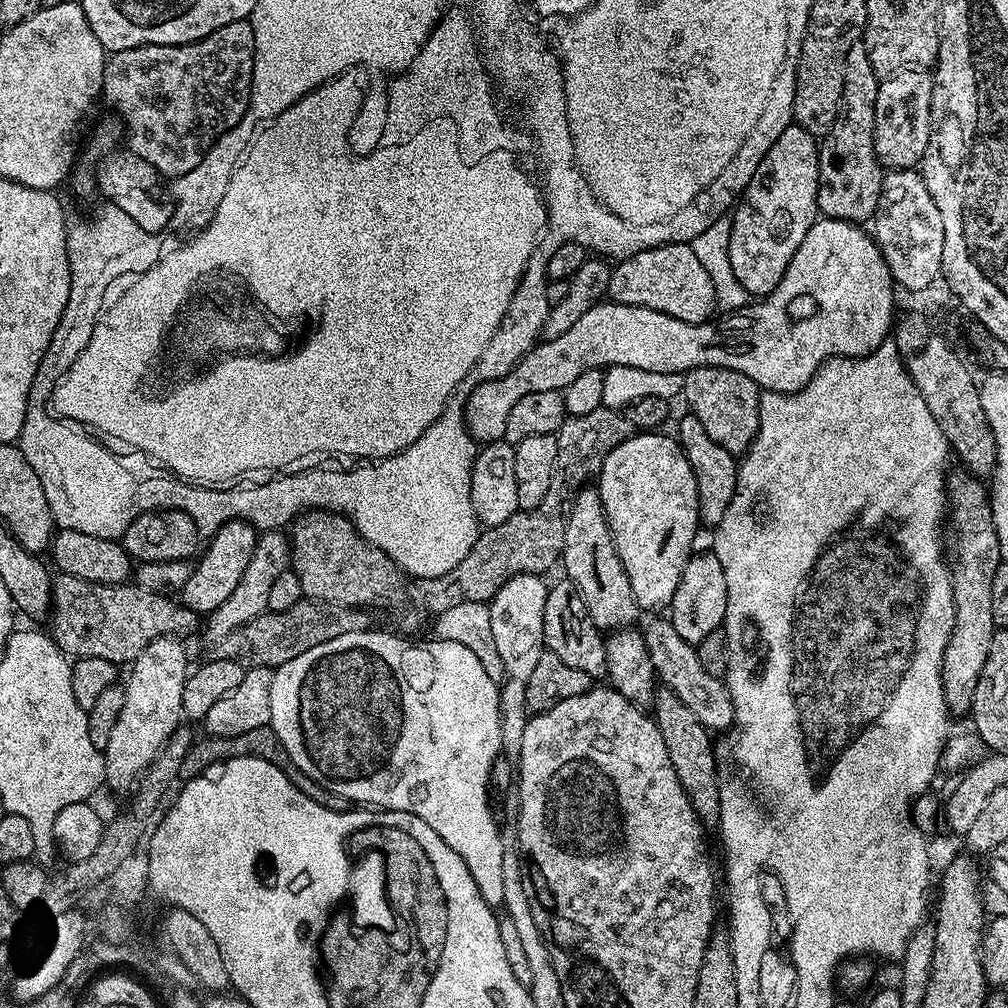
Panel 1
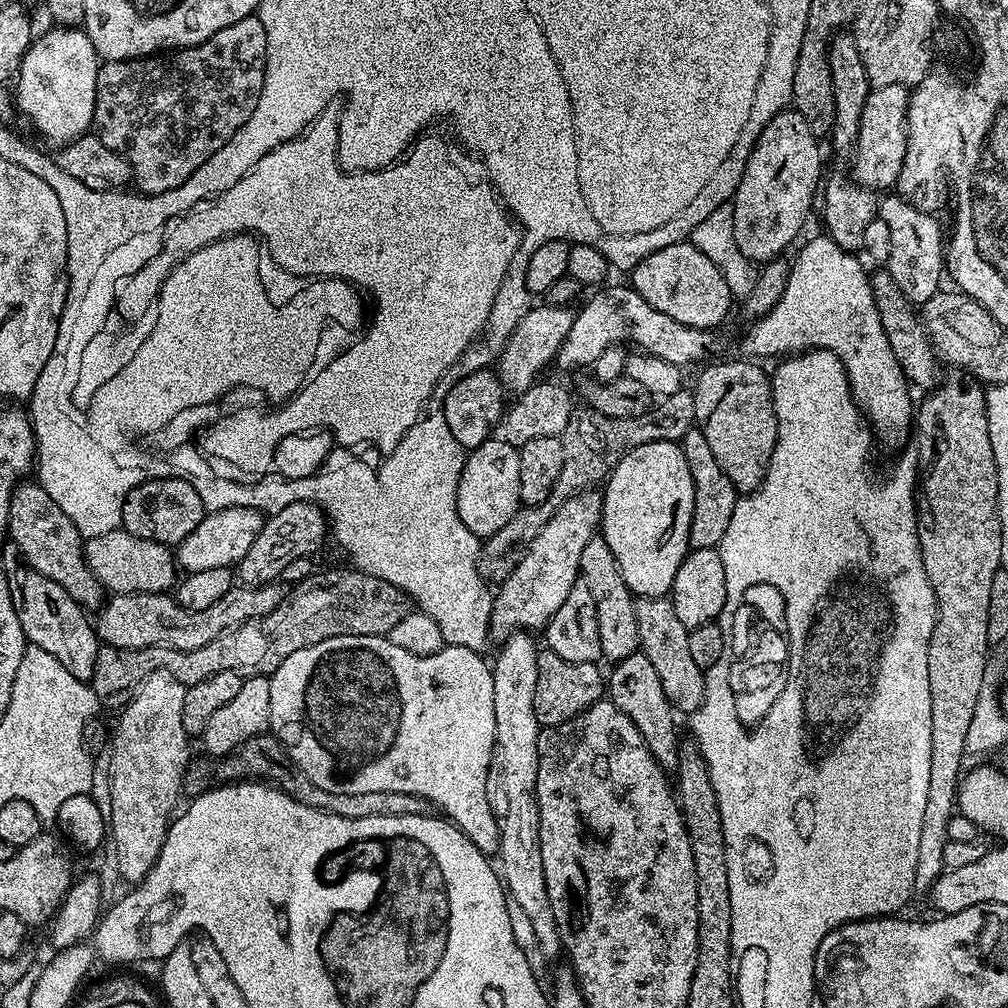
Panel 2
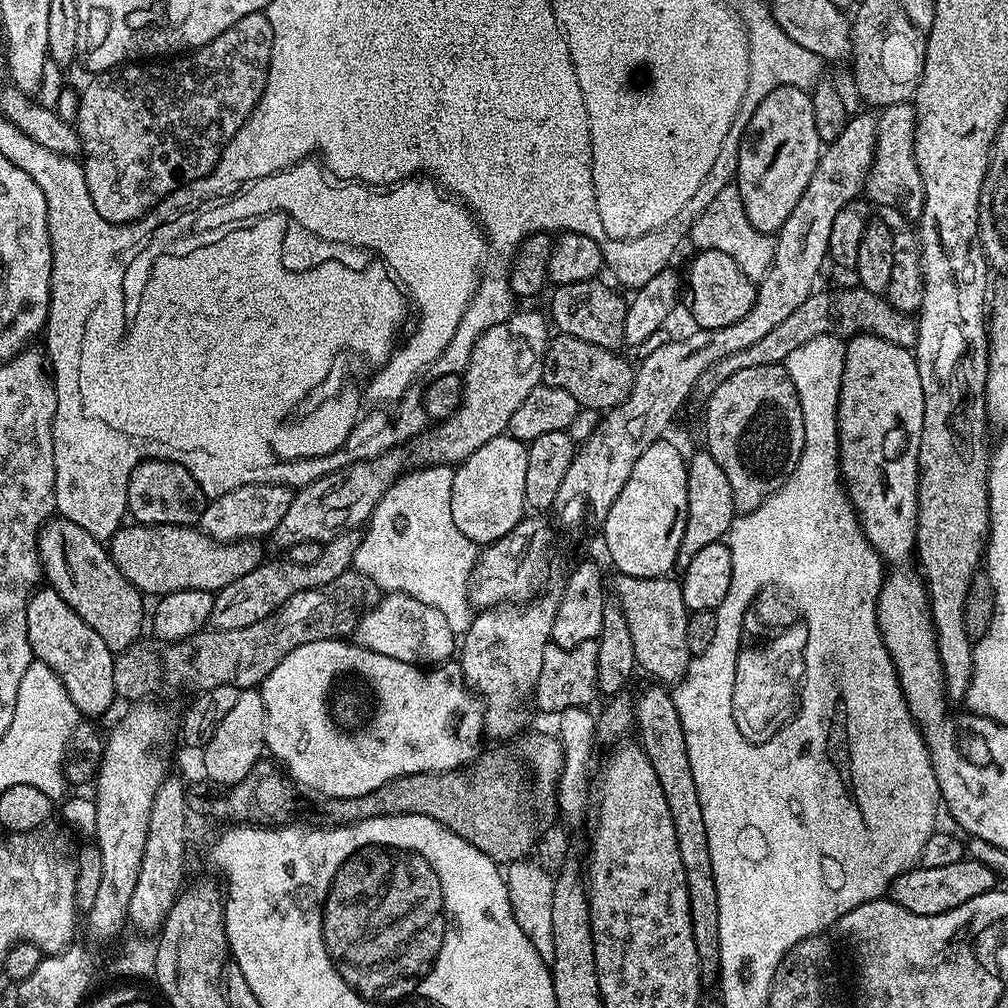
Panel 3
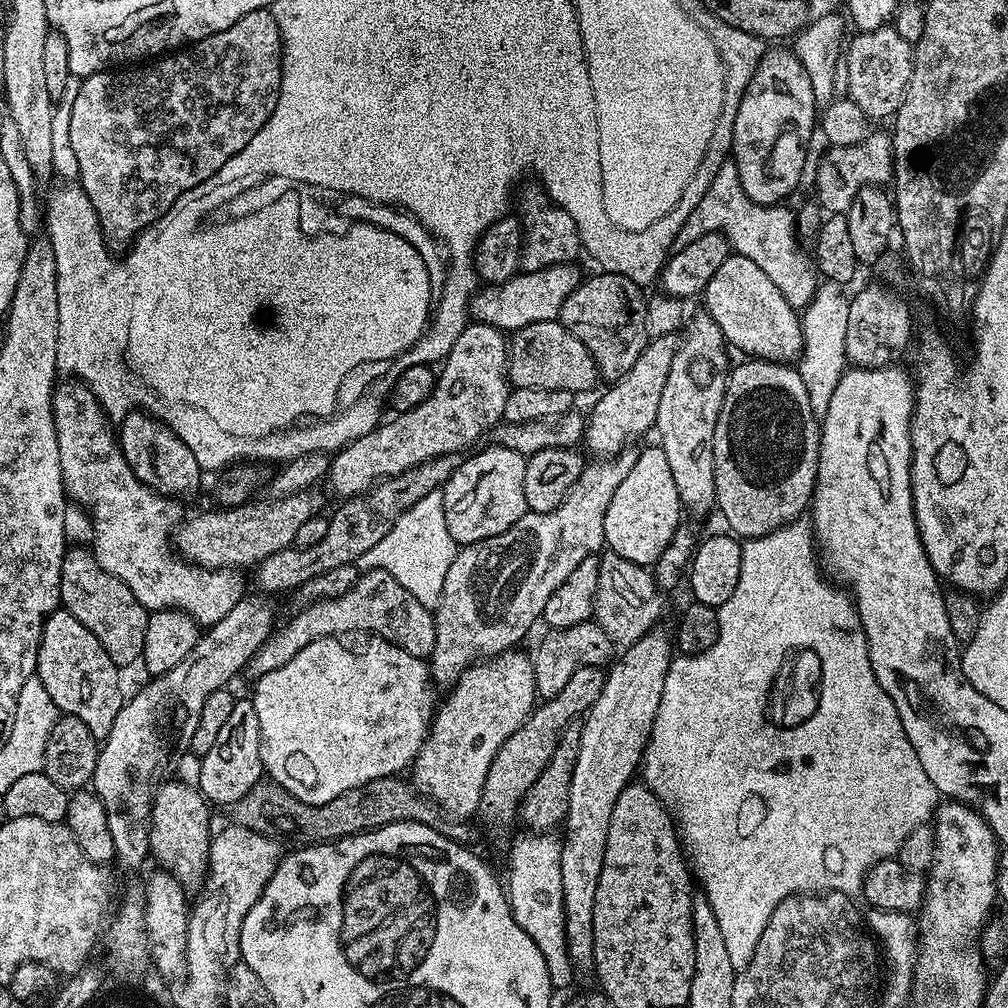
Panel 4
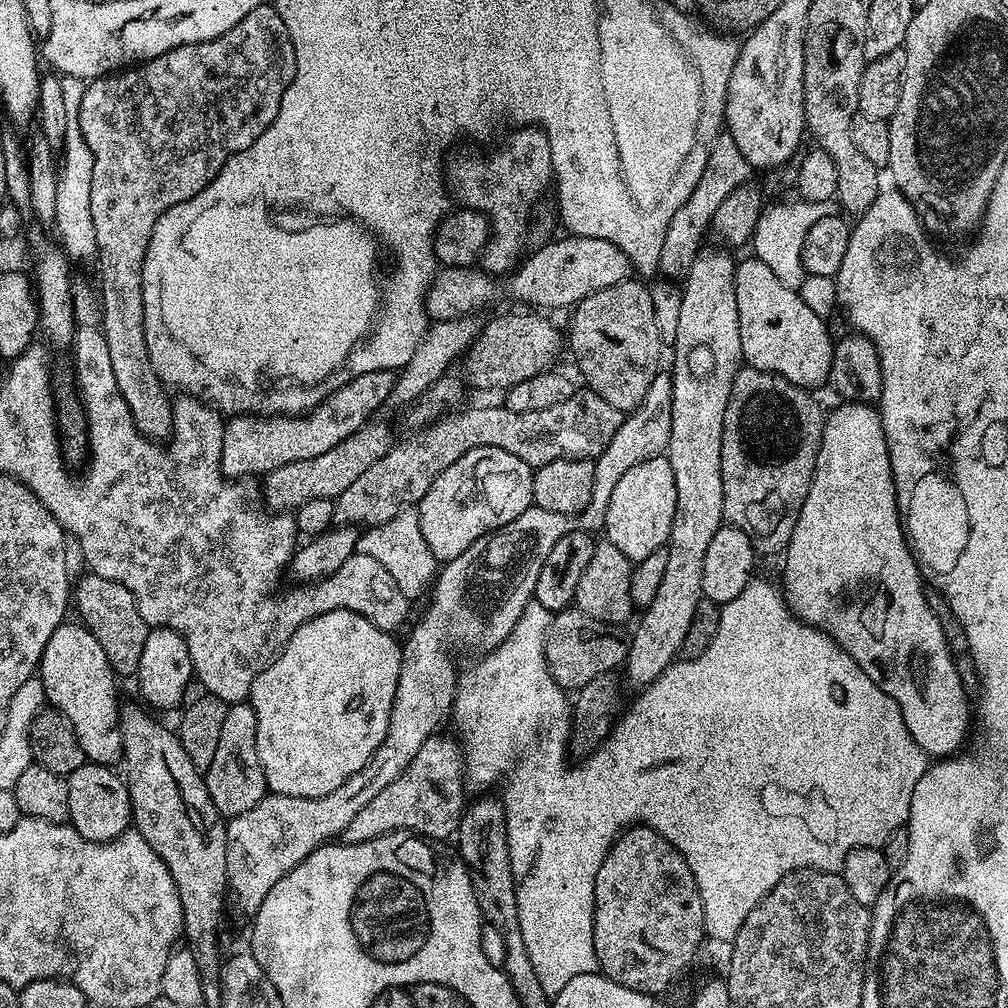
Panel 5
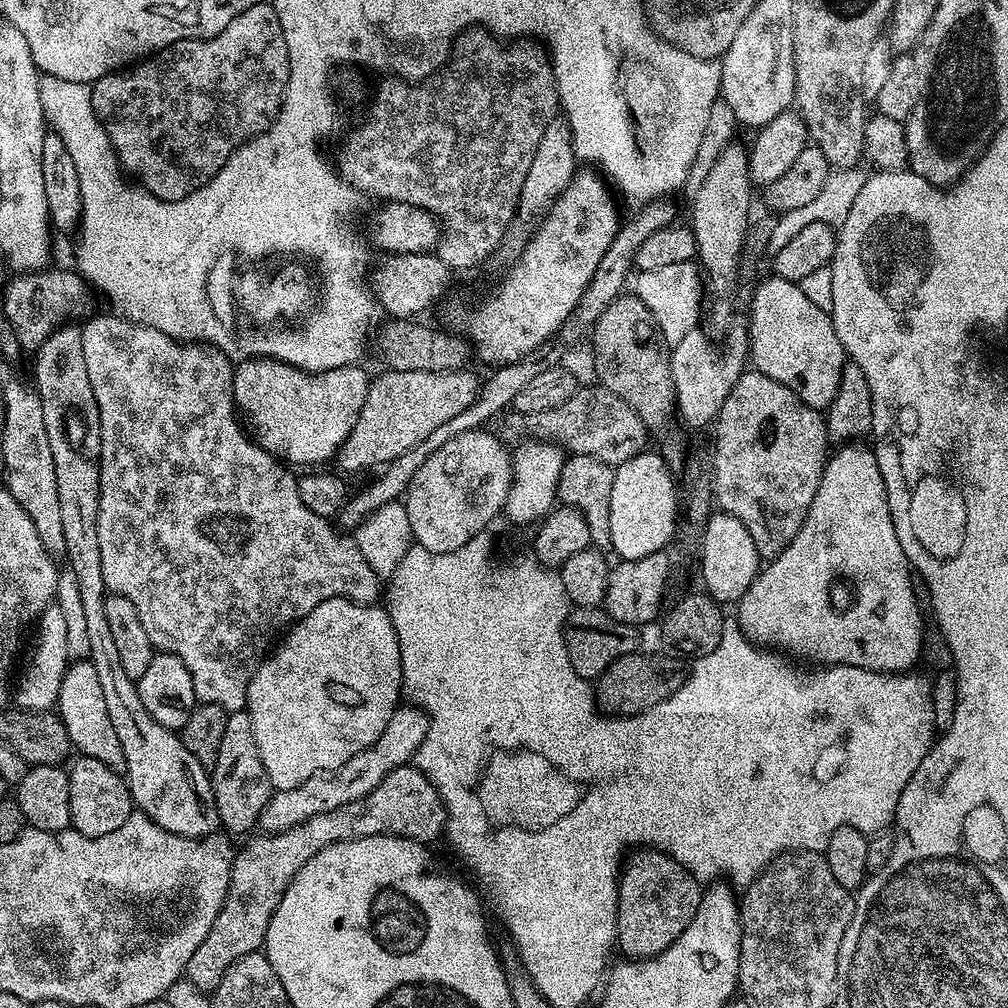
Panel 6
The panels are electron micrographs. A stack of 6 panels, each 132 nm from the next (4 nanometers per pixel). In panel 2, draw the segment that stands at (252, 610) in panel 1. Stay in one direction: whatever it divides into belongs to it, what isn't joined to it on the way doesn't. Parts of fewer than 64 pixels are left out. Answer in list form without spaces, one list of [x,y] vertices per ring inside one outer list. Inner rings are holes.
[[[296,500],[290,506],[286,506],[286,510],[271,513],[265,519],[257,538],[251,543],[250,550],[238,565],[239,583],[244,586],[255,586],[279,581],[286,566],[290,566],[294,558],[316,554],[324,544],[324,535],[327,537],[329,532],[330,525],[324,509],[314,504]]]

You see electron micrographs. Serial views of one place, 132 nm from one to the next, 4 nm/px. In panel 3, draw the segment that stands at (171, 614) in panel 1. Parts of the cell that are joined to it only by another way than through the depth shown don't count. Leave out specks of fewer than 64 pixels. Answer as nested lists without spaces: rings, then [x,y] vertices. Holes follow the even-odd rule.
[[[353,530],[343,532],[338,538],[324,545],[322,554],[318,554],[318,562],[310,566],[298,566],[287,558],[269,559],[259,564],[250,574],[242,574],[238,582],[230,582],[220,592],[215,593],[216,601],[210,621],[217,632],[229,632],[246,626],[254,626],[254,622],[262,622],[270,614],[274,614],[294,594],[302,590],[314,590],[318,586],[326,586],[326,582],[334,582],[338,574],[349,571],[353,567],[354,550],[360,545],[361,533]],[[272,560],[272,561],[271,561]]]

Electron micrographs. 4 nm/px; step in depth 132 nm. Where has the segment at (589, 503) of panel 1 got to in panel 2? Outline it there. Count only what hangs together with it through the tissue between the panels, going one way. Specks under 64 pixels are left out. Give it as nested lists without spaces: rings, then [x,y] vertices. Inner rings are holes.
[[[597,534],[594,538],[590,538],[590,542],[586,542],[586,550],[582,550],[580,574],[586,578],[586,586],[590,586],[590,594],[594,597],[594,610],[598,610],[598,638],[602,642],[601,657],[605,661],[608,659],[608,662],[630,658],[630,654],[634,654],[640,646],[636,600],[622,578],[622,570],[618,570],[614,550],[610,550],[603,535]]]

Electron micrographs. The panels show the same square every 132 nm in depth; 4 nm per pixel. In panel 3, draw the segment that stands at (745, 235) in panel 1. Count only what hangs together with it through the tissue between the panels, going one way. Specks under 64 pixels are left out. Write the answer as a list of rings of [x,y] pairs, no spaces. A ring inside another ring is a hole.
[[[794,86],[770,90],[744,127],[734,177],[746,218],[759,232],[775,234],[790,218],[790,210],[798,206],[798,198],[818,166],[821,151],[811,95]]]

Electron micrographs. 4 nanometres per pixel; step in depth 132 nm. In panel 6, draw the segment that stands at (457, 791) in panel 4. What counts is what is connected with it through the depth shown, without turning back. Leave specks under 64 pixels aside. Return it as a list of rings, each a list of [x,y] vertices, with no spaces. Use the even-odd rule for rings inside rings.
[[[414,766],[395,768],[370,794],[362,798],[354,798],[352,802],[346,802],[344,806],[338,806],[334,810],[326,810],[324,814],[314,814],[314,818],[306,818],[306,822],[296,824],[285,832],[273,832],[271,834],[253,835],[244,849],[237,851],[232,857],[232,873],[230,874],[230,886],[222,906],[218,910],[218,918],[214,918],[214,926],[210,926],[210,934],[202,938],[202,946],[194,950],[186,969],[187,979],[194,982],[203,992],[211,993],[222,982],[228,967],[238,958],[242,958],[251,952],[261,951],[266,930],[270,926],[270,918],[274,918],[274,910],[278,910],[278,902],[282,902],[282,894],[290,886],[294,874],[318,854],[318,850],[326,850],[334,842],[350,842],[358,838],[370,838],[371,836],[401,836],[407,840],[441,839],[448,823],[448,811],[444,808],[442,798],[438,790],[426,778],[426,774],[419,772]]]

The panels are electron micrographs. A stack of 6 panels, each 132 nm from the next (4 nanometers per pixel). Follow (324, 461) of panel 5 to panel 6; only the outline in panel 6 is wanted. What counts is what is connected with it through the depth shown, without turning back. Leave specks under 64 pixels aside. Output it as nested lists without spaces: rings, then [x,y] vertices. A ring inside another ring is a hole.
[[[388,370],[385,376],[373,375],[366,402],[362,402],[362,414],[358,414],[354,430],[350,430],[334,457],[335,463],[340,463],[339,471],[349,474],[375,464],[385,466],[429,437],[442,422],[461,414],[476,400],[482,385],[481,377],[468,371]]]

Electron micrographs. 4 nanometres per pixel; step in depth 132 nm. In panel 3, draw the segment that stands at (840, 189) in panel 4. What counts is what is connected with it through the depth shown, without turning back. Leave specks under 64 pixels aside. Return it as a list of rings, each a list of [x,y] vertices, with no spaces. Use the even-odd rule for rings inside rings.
[[[911,103],[891,104],[879,113],[876,122],[876,153],[866,181],[866,196],[873,205],[897,208],[906,219],[915,221],[922,214],[924,191],[918,162],[914,158],[916,110]]]

